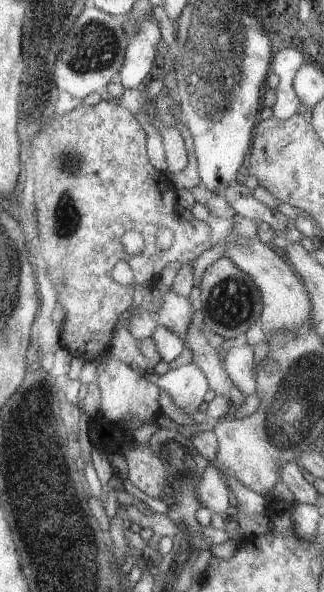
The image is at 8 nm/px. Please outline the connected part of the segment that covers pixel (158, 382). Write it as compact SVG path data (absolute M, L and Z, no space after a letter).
M192 362L178 368L169 368L163 375L156 375L148 369L144 376L154 386L165 390L171 396L174 406L189 416L203 408L202 396L209 386L206 376Z

